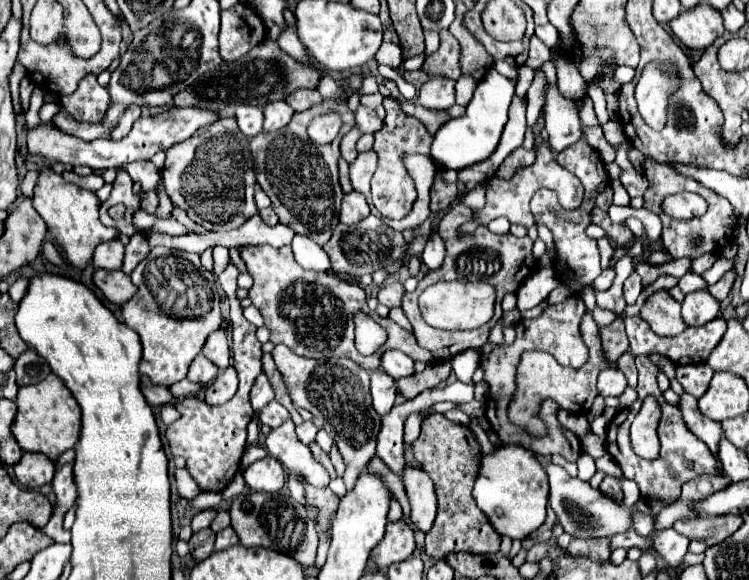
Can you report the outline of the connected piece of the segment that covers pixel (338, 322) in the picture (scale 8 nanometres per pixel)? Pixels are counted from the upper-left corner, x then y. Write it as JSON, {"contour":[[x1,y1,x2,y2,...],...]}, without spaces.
{"contour":[[271,245,243,247,241,259,245,261,249,275,255,281,251,287,249,299,261,311,265,319,265,327,271,331,271,343,275,345,283,343,297,355,319,359,319,361,327,361,335,357,349,357,363,369,373,371,379,367,379,355,363,357,353,345,353,333,355,333,353,315,357,311,363,311,371,315,379,325,385,325,385,331,389,333,383,345,385,351,399,349,411,355,413,361,425,361,425,363,435,361,435,357,431,357,427,349,419,347,413,331,407,331,399,327,395,321,381,319,375,311,369,311,367,301,365,301,365,291,359,289,357,283,349,283,333,273,319,273,319,271,303,269,293,259,291,247,271,247]]}

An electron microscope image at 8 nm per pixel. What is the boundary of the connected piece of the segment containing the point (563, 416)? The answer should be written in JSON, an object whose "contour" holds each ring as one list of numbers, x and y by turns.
{"contour":[[559,409,557,419,559,419,559,423,561,423,565,429,573,431,577,437,585,437,585,435,589,433,589,421,587,421,585,414,577,415,577,413,569,413,569,411,565,411,565,409]]}

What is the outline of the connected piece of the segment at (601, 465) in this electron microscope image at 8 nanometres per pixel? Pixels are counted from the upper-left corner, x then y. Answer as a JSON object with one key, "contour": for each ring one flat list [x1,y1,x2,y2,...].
{"contour":[[603,455,603,457,599,457,599,461,595,461,595,465,597,465,597,469,605,471,605,473,611,475,611,477,617,477,617,479,623,477,623,471,621,471,621,467,615,463,613,457,609,459,607,455]]}

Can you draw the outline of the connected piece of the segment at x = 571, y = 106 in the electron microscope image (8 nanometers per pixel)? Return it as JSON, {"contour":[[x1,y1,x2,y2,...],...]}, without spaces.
{"contour":[[547,62,541,66,550,87,546,94,545,107,545,129,549,133,549,145,557,153,577,143,581,133,581,123,577,117,577,101,569,101,558,91,557,76,554,64]]}

